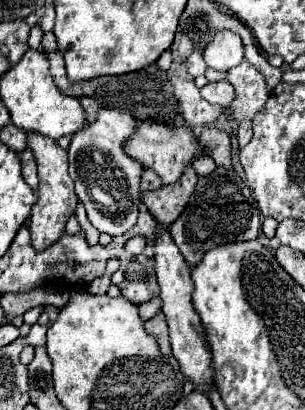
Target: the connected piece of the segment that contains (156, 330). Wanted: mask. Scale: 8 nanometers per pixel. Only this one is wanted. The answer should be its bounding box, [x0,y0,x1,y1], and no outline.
[145,314,171,356]

